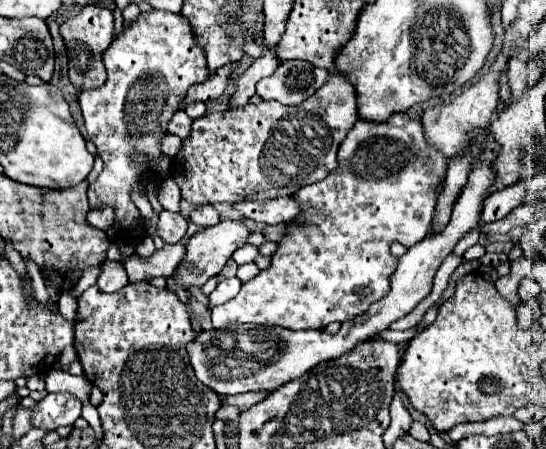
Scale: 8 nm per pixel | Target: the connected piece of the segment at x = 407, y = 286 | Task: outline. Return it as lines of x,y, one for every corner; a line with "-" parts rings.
487,140
485,146
487,150
483,158
471,170
469,182
453,206
451,222
447,224
447,228
439,236
427,236
425,240
411,246
407,254
397,258
397,268
391,274
391,292
379,302
375,302
369,308
369,312
353,318
351,322
343,322
337,334
329,334
327,330
287,330
281,326
241,326
241,324
203,332
187,346
189,360
197,378
217,394
227,394
227,396
243,392
263,392
263,390
273,392
279,386
287,384
289,380
303,376
313,366
339,358
341,354
347,354
359,342
365,342
373,334
385,330
391,322
407,316
431,292
437,268
451,254
459,238
463,238
479,222
485,200
483,194
491,186
491,180
495,178
495,174
491,172
491,158
495,158
497,146
493,140

